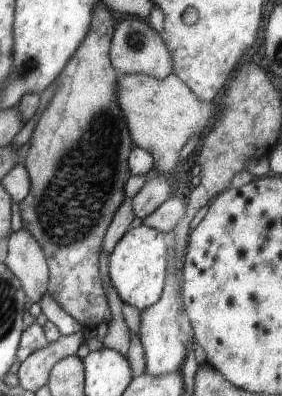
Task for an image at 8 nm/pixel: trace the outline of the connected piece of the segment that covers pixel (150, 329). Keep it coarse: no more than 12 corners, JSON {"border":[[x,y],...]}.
{"border":[[168,247],[168,281],[142,313],[145,374],[182,372],[180,329],[183,259]]}

